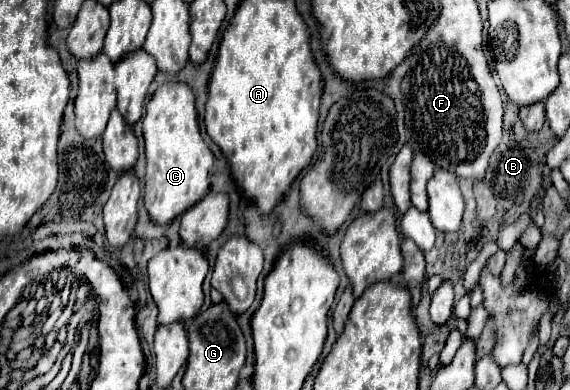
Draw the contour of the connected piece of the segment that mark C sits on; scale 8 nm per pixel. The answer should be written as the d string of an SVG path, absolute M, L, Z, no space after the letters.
M165 82L155 90L145 108L143 136L147 156L145 208L153 222L169 224L209 192L215 162L211 148L201 138L195 96L185 82Z

